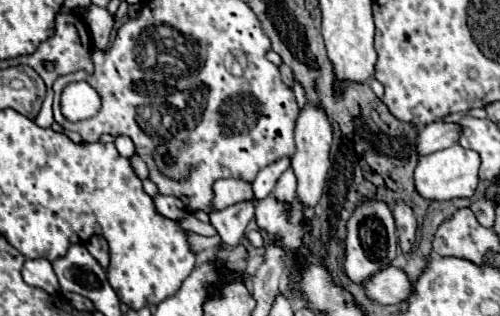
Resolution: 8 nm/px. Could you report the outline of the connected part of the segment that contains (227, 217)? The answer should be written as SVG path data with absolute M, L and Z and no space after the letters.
M251 202L233 204L225 210L209 214L211 226L223 238L223 242L231 244L231 246L237 246L243 240L245 226L249 224L249 220L253 220L253 204Z

